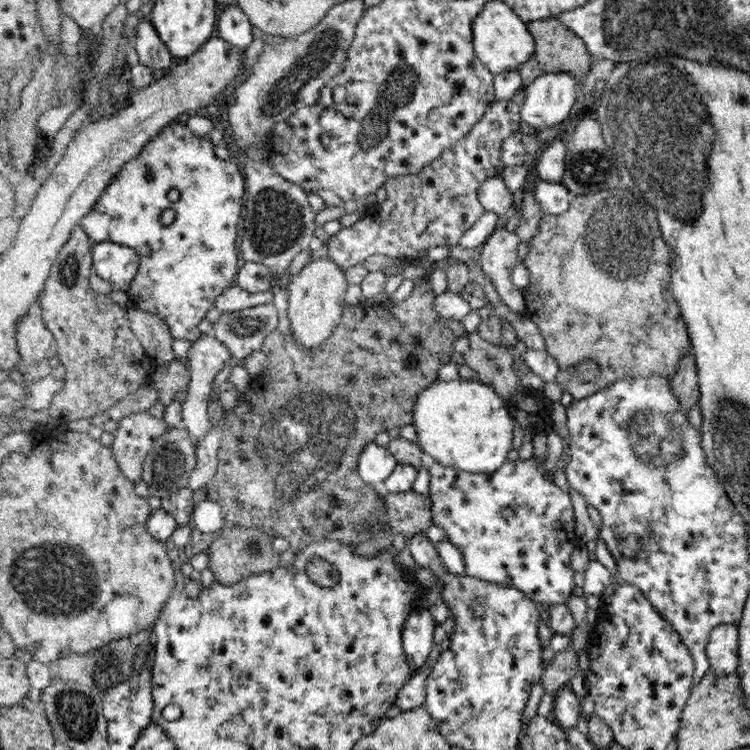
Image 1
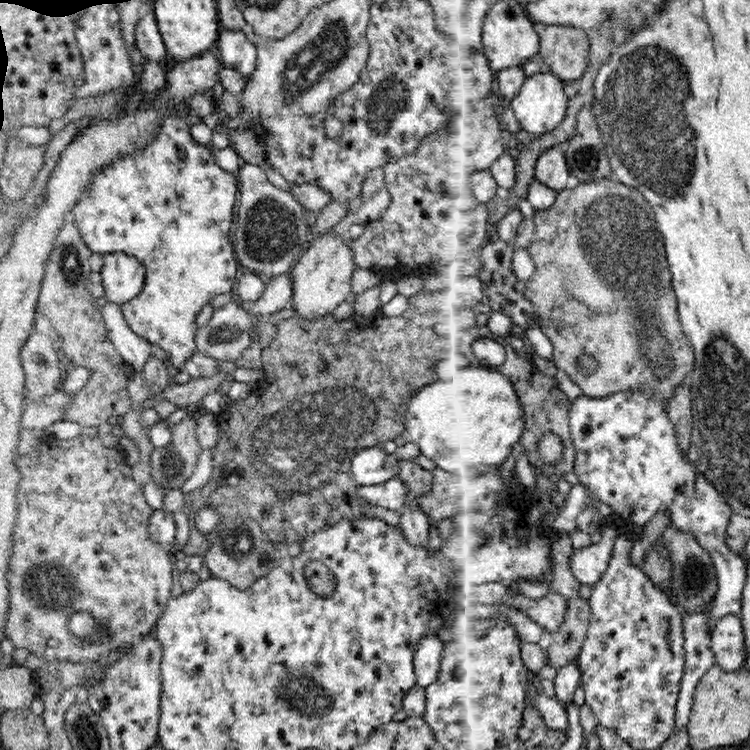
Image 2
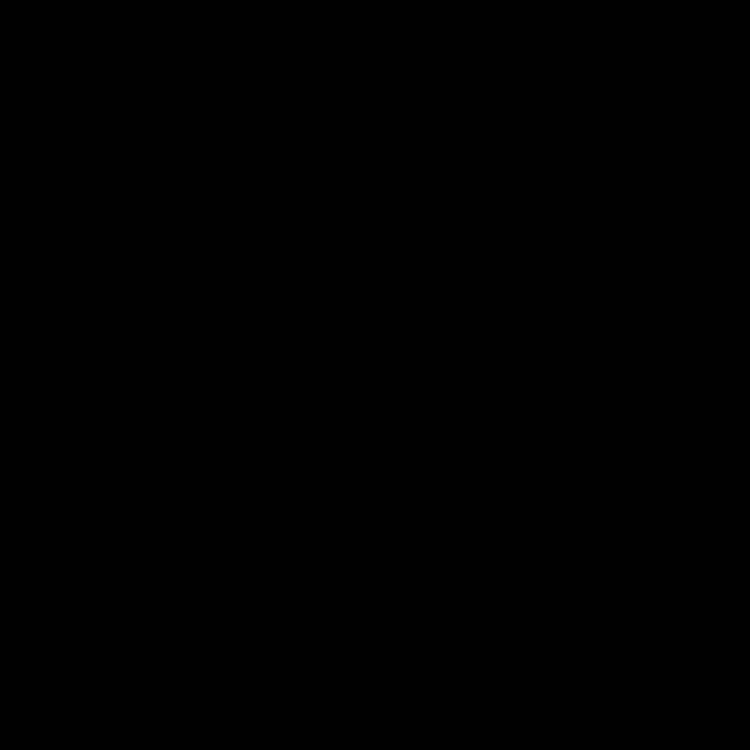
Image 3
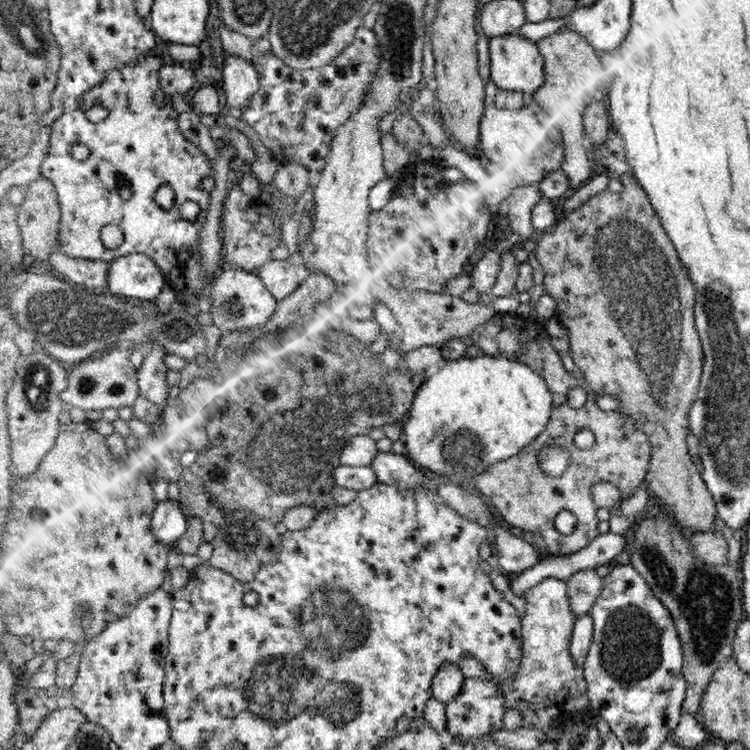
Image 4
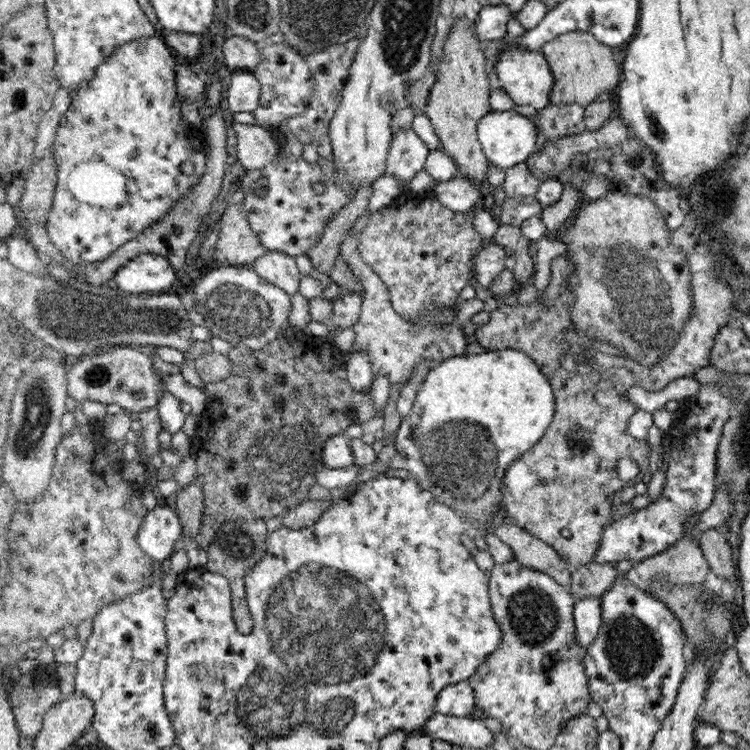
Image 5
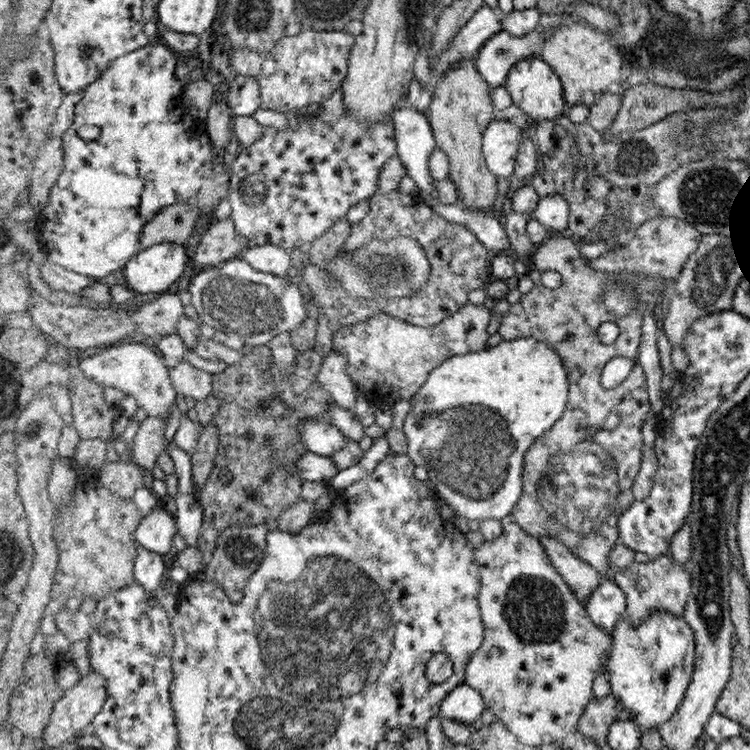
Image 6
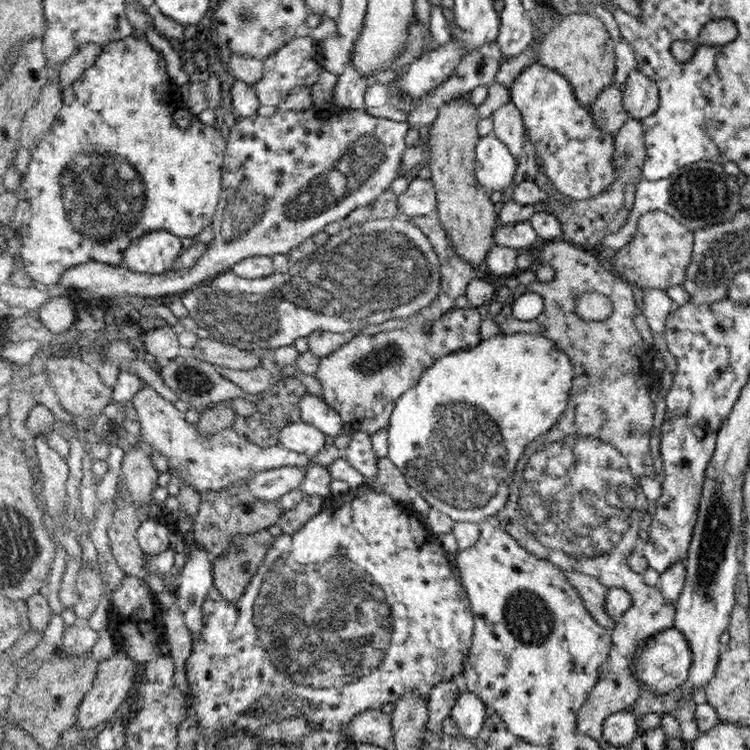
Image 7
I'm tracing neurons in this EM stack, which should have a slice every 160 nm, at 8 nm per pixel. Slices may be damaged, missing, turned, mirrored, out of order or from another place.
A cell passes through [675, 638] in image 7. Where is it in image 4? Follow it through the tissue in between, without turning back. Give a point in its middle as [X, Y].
[634, 669]

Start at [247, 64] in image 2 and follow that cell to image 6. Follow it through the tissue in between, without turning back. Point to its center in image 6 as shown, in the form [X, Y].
[245, 99]

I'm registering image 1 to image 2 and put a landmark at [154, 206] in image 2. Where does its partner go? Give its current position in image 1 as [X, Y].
[154, 199]

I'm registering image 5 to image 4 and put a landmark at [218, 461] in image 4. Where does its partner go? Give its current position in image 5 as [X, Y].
[214, 464]

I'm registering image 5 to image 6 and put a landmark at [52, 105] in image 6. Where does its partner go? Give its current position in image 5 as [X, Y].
[49, 89]

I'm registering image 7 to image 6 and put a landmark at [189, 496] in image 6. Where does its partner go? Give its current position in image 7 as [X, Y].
[186, 497]

